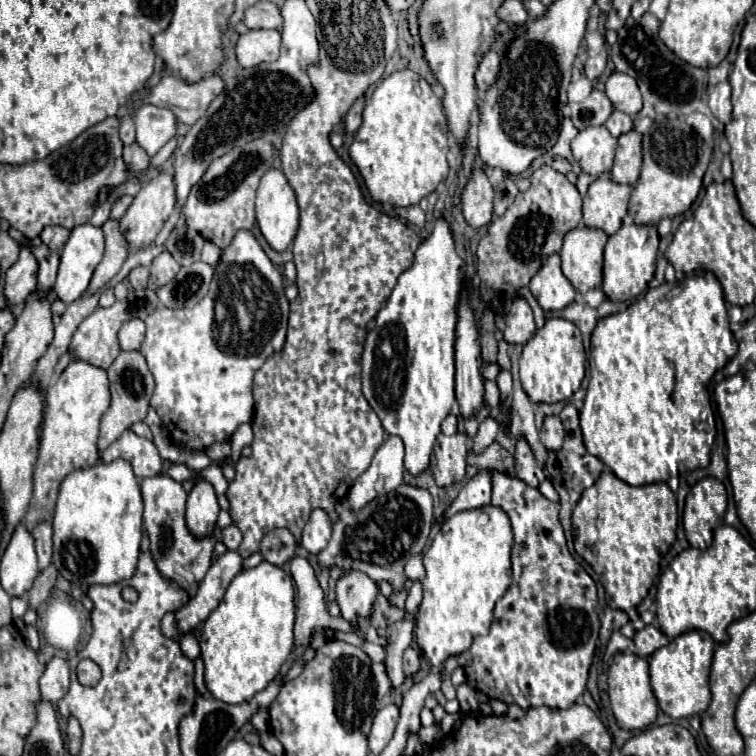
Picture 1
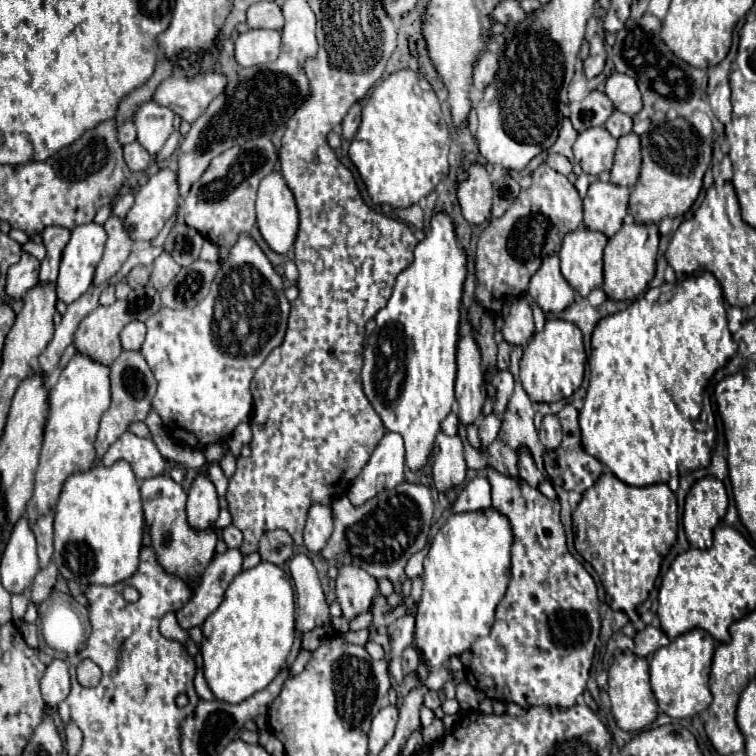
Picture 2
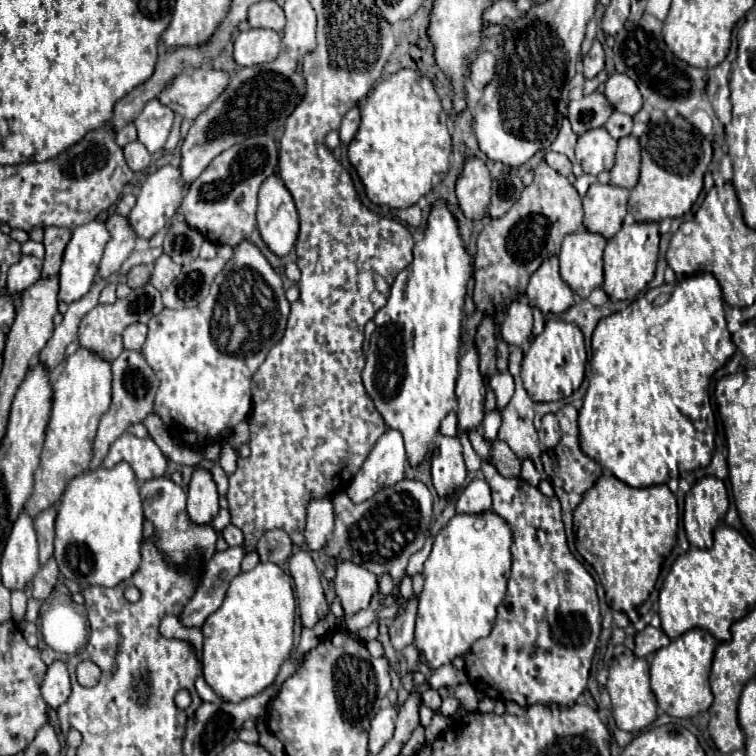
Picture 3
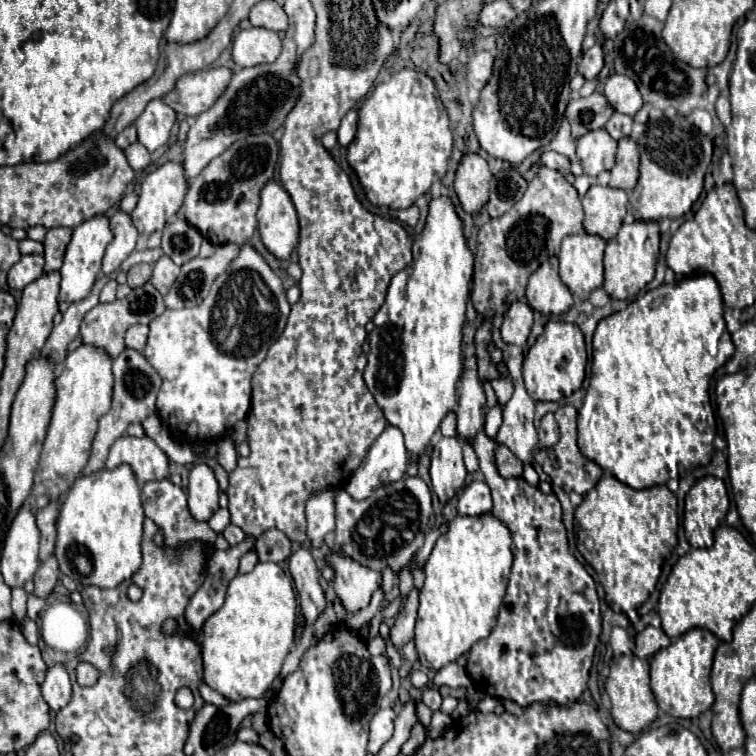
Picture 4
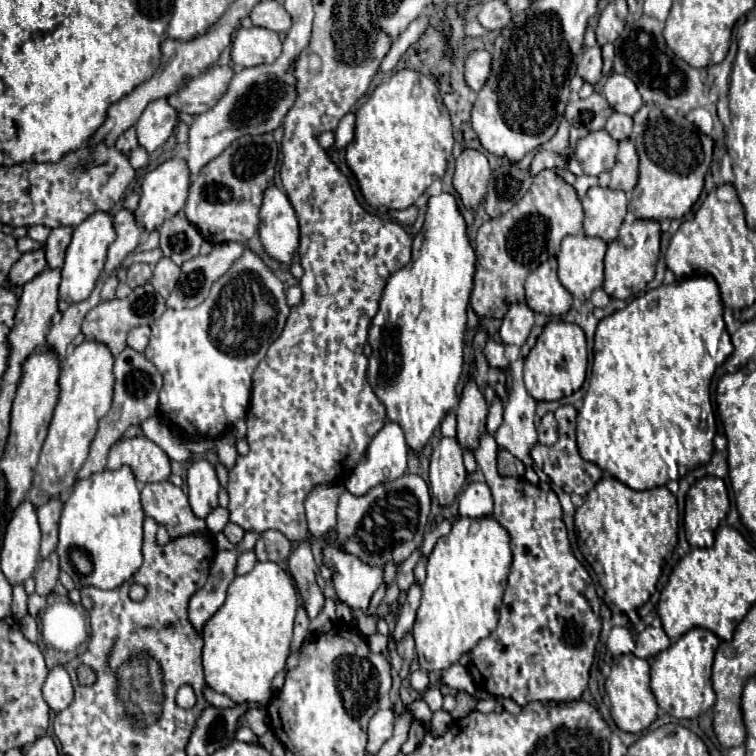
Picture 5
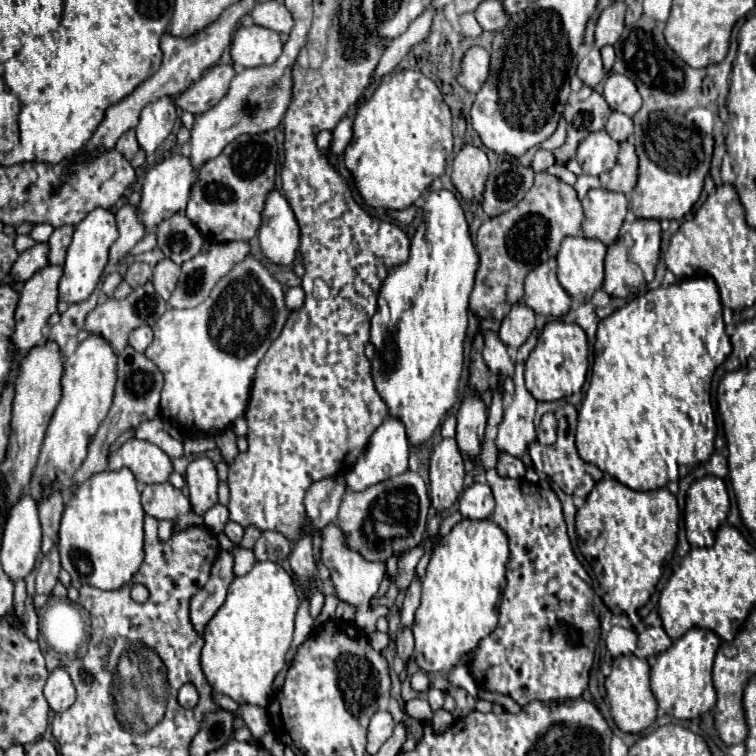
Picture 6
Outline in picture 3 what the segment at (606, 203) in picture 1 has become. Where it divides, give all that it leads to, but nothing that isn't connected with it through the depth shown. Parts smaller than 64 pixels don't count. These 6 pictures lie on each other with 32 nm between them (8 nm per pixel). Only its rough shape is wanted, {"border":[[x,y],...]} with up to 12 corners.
{"border":[[594,182],[584,226],[612,238],[626,216],[628,190]]}

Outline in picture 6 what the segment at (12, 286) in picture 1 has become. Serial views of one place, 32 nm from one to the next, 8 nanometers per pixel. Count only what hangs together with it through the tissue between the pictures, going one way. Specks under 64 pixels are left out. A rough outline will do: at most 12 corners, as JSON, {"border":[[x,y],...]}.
{"border":[[48,244],[22,252],[10,270],[14,282],[30,280],[48,264]]}

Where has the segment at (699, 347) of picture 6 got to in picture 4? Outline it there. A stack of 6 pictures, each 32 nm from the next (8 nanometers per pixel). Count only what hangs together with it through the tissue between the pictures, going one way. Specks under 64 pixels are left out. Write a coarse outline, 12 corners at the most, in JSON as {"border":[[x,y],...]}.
{"border":[[712,274],[598,322],[580,452],[630,488],[712,458]]}

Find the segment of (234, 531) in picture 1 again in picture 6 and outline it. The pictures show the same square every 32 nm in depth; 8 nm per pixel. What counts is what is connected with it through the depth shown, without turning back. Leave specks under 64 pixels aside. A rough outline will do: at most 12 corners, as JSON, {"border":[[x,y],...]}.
{"border":[[228,522],[224,528],[234,544],[242,540],[244,528],[236,522]]}

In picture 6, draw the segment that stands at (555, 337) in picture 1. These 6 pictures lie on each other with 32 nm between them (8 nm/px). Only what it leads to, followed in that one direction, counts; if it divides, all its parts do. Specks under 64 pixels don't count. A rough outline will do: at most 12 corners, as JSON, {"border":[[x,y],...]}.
{"border":[[548,322],[526,360],[536,400],[560,400],[586,380],[578,324]]}

